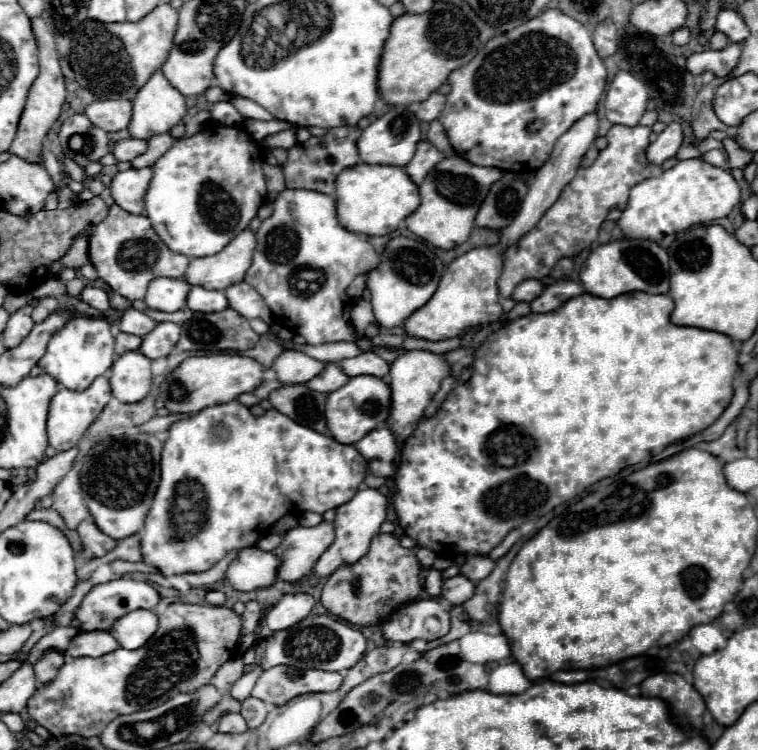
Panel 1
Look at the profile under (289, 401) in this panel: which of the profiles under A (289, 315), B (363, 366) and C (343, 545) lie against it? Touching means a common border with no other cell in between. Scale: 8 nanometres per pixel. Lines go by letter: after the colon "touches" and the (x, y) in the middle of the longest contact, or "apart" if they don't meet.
A: apart
B: apart
C: apart

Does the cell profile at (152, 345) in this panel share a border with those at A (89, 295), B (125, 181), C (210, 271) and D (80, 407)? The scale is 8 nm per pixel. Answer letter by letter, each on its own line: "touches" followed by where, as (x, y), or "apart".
A: apart
B: apart
C: apart
D: apart

